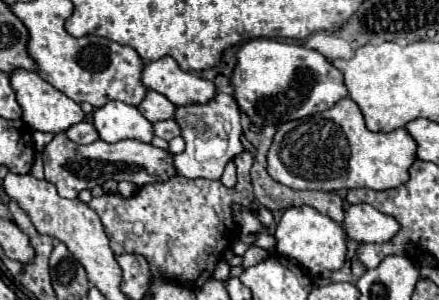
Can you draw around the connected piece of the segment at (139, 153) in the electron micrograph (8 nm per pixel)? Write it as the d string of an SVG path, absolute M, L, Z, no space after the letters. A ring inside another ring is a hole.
M63 132L57 134L45 146L43 164L45 164L45 180L55 184L59 196L63 198L77 198L81 190L91 190L95 186L101 186L109 178L117 182L129 180L143 186L149 182L167 182L169 178L177 176L177 170L173 170L173 154L169 150L137 140L121 140L115 144L97 140L89 146L81 146L71 142Z

